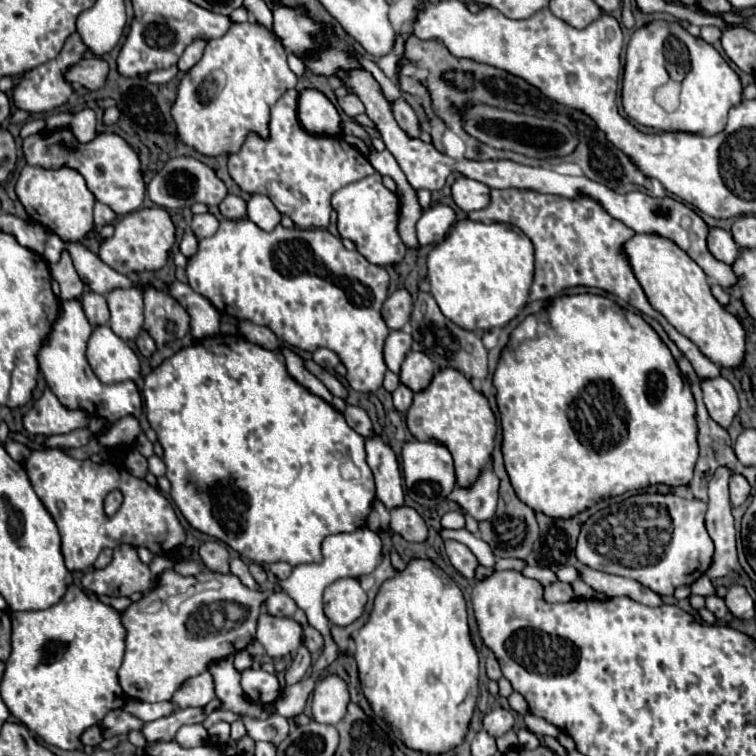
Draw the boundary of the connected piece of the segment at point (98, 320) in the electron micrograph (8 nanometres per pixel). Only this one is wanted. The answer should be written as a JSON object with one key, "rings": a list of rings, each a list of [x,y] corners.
{"rings":[[[87,291],[81,297],[81,305],[83,305],[83,311],[93,327],[105,325],[109,321],[109,309],[107,309],[107,301],[103,295]]]}

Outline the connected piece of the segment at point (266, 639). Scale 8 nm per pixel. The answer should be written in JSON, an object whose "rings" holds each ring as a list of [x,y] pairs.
{"rings":[[[267,611],[259,617],[257,641],[263,645],[265,653],[273,659],[291,655],[301,645],[301,625],[287,617],[273,617]]]}

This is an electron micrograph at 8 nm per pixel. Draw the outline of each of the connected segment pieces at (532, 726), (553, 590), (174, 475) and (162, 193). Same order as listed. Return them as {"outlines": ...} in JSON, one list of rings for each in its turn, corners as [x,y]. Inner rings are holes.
{"outlines":[[[[527,712],[524,716],[524,724],[525,726],[537,736],[546,736],[551,735],[551,737],[557,737],[559,733],[561,733],[561,729],[559,727],[555,727],[555,725],[551,725],[551,723],[547,723],[543,718],[537,717],[533,715],[533,720],[531,723],[530,715],[533,715],[531,712]]],[[[557,581],[557,583],[549,585],[549,587],[545,587],[543,599],[545,599],[547,603],[561,603],[561,601],[571,601],[571,599],[575,599],[575,595],[573,595],[573,589],[571,589],[569,583]]],[[[217,335],[217,337],[209,337],[209,339],[201,339],[191,347],[181,349],[179,353],[175,353],[171,359],[165,359],[157,369],[153,369],[147,377],[145,377],[145,385],[143,385],[143,395],[145,395],[145,407],[147,407],[147,419],[153,427],[153,431],[159,437],[159,443],[163,445],[163,461],[167,465],[167,479],[171,481],[171,499],[175,501],[175,505],[179,507],[179,511],[183,513],[183,517],[187,519],[187,523],[195,529],[199,529],[201,533],[213,535],[217,539],[221,539],[223,543],[227,543],[231,549],[235,549],[239,555],[255,561],[257,563],[277,563],[277,561],[285,561],[291,567],[303,565],[303,563],[319,563],[323,561],[321,555],[321,543],[327,535],[335,535],[335,533],[351,533],[355,529],[365,527],[371,505],[375,501],[375,483],[373,483],[373,473],[365,461],[365,439],[355,433],[345,417],[335,411],[329,403],[325,403],[323,399],[311,395],[305,387],[301,387],[285,369],[285,359],[279,351],[267,351],[259,345],[253,345],[249,341],[245,341],[241,335]],[[211,485],[217,485],[217,493],[215,493],[215,501],[211,501]]],[[[175,157],[165,167],[151,179],[147,185],[147,195],[149,199],[165,209],[179,209],[179,207],[191,207],[193,203],[205,203],[205,205],[219,205],[223,197],[227,197],[227,187],[217,175],[213,173],[211,167],[205,163],[193,159],[193,157]]]]}

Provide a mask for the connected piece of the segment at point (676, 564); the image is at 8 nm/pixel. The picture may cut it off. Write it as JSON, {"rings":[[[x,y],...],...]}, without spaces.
{"rings":[[[633,495],[623,503],[615,503],[603,511],[597,511],[583,525],[579,541],[577,541],[577,559],[597,571],[621,575],[639,581],[641,585],[653,589],[657,595],[673,595],[673,591],[681,585],[691,585],[697,581],[711,565],[713,545],[711,537],[707,537],[707,529],[703,523],[707,505],[699,499],[681,499],[677,495]]]}

